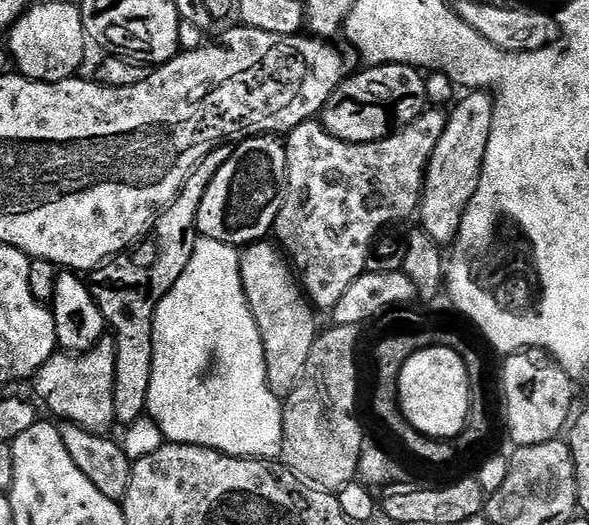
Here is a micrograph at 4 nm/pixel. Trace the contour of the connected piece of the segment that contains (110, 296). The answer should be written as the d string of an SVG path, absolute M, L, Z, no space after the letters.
M221 145L214 148L188 174L188 180L184 182L183 189L176 194L173 203L159 212L147 238L91 272L92 294L102 297L104 321L110 328L111 338L116 341L114 413L117 424L127 425L145 418L154 361L152 322L156 306L162 301L162 297L166 297L166 293L170 293L174 281L182 277L182 269L190 265L190 253L194 253L194 245L198 238L196 230L198 205L202 205L202 197L210 181L214 181L214 173L218 173L218 169L226 165L231 155L231 146Z

